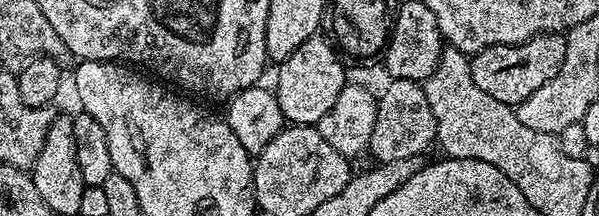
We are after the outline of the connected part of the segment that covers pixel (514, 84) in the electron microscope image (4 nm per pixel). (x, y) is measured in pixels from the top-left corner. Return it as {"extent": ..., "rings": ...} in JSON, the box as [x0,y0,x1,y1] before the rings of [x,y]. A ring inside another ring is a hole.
{"extent":[471,32,567,105],"rings":[[[545,32],[534,38],[530,38],[521,44],[503,44],[502,46],[490,46],[471,57],[472,77],[474,83],[486,90],[490,98],[498,98],[498,102],[506,102],[510,105],[521,104],[538,90],[558,70],[562,70],[562,61],[566,59],[567,39],[559,32]]]}

